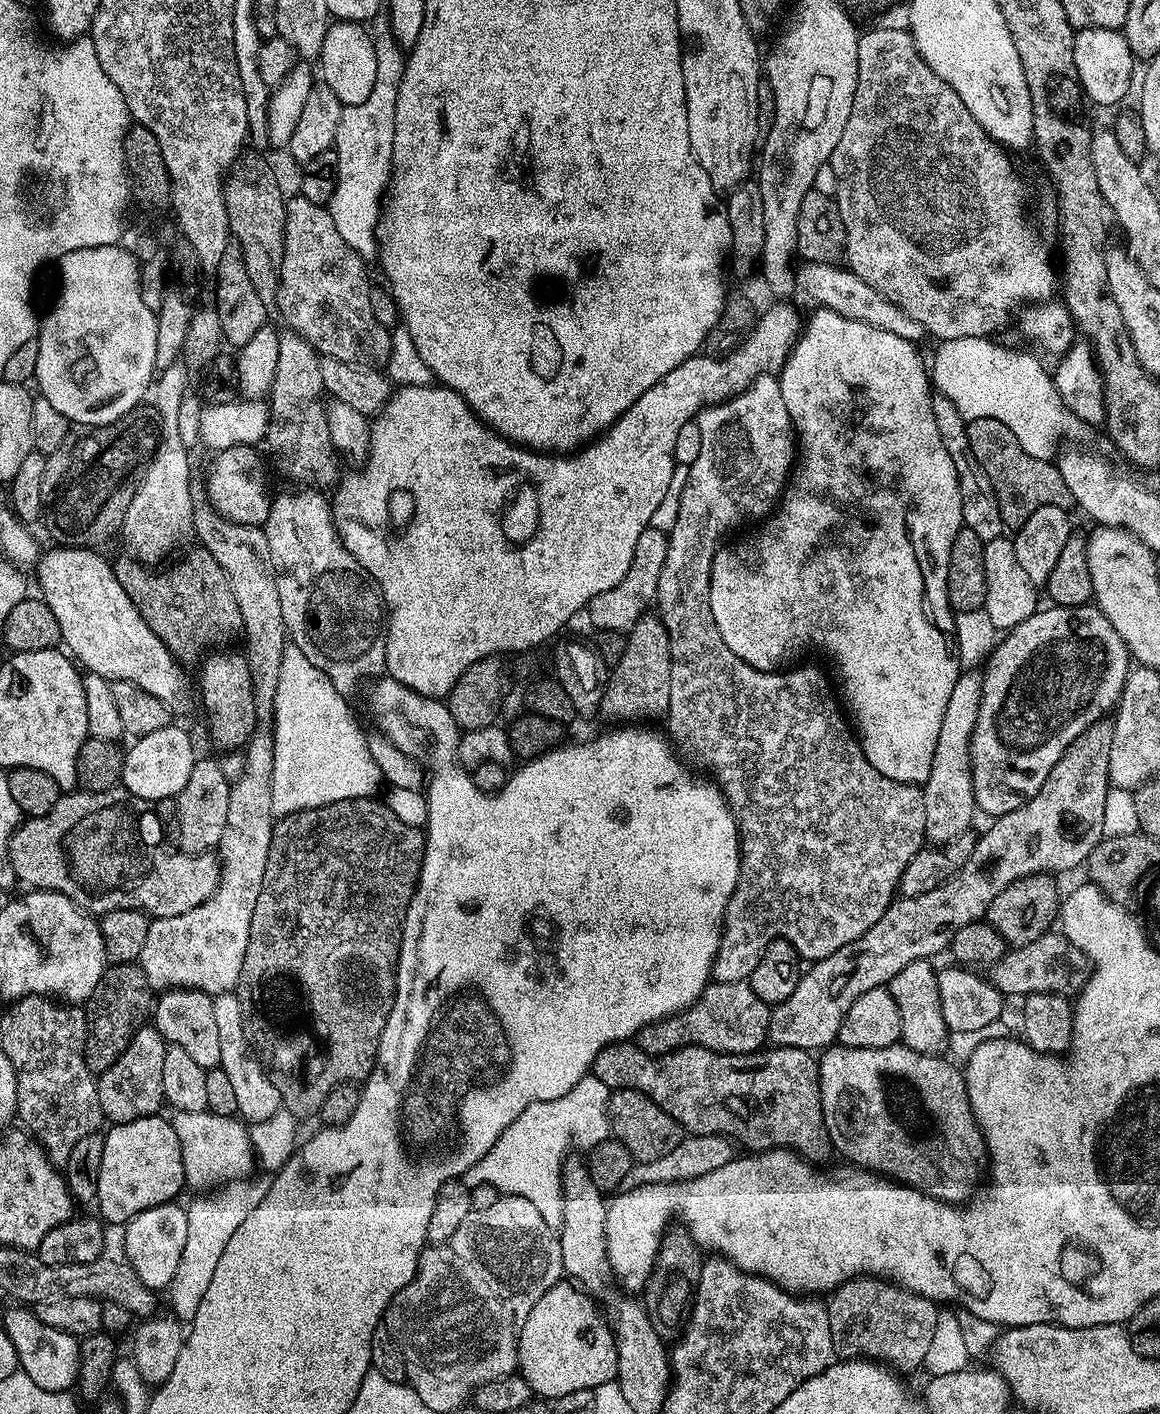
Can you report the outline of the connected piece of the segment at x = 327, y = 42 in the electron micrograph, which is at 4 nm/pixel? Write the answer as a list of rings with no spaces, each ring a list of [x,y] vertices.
[[[336,20],[329,23],[326,34],[322,38],[318,65],[319,79],[330,90],[334,90],[334,98],[347,106],[366,102],[370,90],[374,90],[374,78],[378,78],[378,54],[373,33],[368,32],[363,23],[355,20]]]

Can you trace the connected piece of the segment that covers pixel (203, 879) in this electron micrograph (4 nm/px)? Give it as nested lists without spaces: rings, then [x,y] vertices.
[[[117,786],[101,792],[85,792],[77,790],[61,795],[60,800],[45,816],[27,817],[17,828],[11,840],[8,841],[8,857],[14,866],[14,874],[21,885],[32,890],[57,892],[76,903],[77,908],[84,909],[89,914],[105,914],[110,911],[122,911],[124,909],[136,909],[145,912],[152,918],[174,918],[178,914],[186,914],[186,910],[194,910],[194,906],[202,906],[216,893],[216,887],[220,884],[220,860],[211,851],[191,856],[175,847],[169,846],[164,838],[164,831],[158,822],[153,805],[147,800],[130,794],[123,786]]]

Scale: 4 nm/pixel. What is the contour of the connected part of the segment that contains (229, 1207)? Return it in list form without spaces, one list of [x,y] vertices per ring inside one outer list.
[[[268,1174],[262,1176],[264,1177],[258,1179],[257,1182],[252,1181],[252,1178],[229,1180],[221,1188],[197,1195],[200,1197],[194,1199],[190,1204],[187,1203],[188,1237],[176,1274],[174,1274],[173,1282],[168,1287],[168,1294],[171,1296],[170,1302],[174,1308],[172,1309],[173,1315],[181,1323],[190,1324],[192,1322],[194,1314],[198,1312],[199,1303],[202,1302],[207,1287],[210,1286],[210,1278],[214,1278],[215,1267],[218,1266],[218,1261],[222,1258],[222,1253],[226,1250],[226,1245],[230,1242],[231,1235],[234,1234],[234,1230],[238,1230],[238,1227],[242,1226],[243,1219],[250,1214],[251,1210],[258,1208],[258,1203],[262,1202],[267,1191],[270,1190],[272,1176]]]

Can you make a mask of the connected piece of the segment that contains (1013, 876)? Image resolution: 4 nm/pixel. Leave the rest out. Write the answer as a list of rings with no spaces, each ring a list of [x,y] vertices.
[[[1101,718],[1086,729],[1054,762],[1048,771],[1046,782],[1042,782],[1042,790],[1034,794],[1018,810],[1010,810],[1006,814],[995,817],[984,833],[979,833],[970,858],[960,871],[955,872],[950,879],[938,884],[934,890],[917,896],[906,896],[893,899],[892,905],[854,942],[842,946],[842,950],[834,950],[824,960],[817,960],[812,968],[801,975],[794,994],[788,1000],[775,1005],[768,1017],[767,1039],[773,1045],[781,1048],[806,1048],[823,1050],[837,1043],[840,1027],[854,1002],[866,994],[866,990],[883,988],[892,981],[898,970],[906,970],[910,962],[936,958],[940,951],[951,945],[954,934],[962,930],[962,926],[977,923],[987,913],[990,902],[998,898],[1006,886],[1018,882],[1027,876],[1039,872],[1057,874],[1068,872],[1087,861],[1088,856],[1105,839],[1104,819],[1106,818],[1106,798],[1110,791],[1108,767],[1110,766],[1110,742],[1114,742],[1114,723],[1111,719]]]

